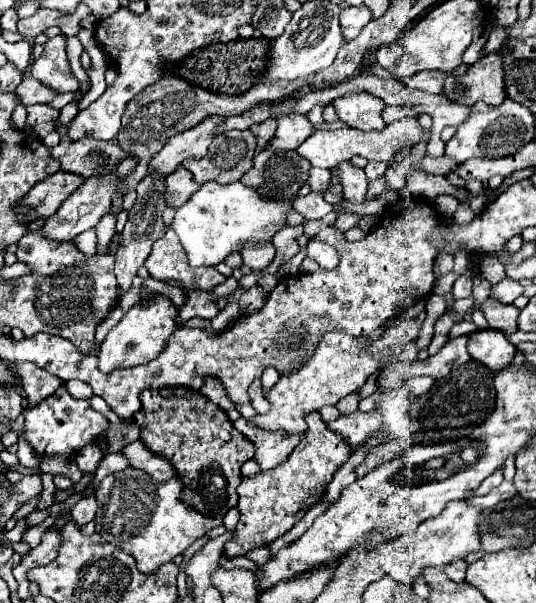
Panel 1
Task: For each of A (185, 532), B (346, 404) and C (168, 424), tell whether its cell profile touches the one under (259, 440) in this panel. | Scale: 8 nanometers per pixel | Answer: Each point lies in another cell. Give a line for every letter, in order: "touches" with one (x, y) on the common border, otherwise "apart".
A: apart
B: apart
C: touches (245, 437)

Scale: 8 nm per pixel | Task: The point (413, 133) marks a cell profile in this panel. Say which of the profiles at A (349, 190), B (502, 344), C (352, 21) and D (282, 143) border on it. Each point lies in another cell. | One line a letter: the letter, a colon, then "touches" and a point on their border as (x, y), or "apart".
A: touches (341, 162)
B: apart
C: apart
D: touches (305, 139)

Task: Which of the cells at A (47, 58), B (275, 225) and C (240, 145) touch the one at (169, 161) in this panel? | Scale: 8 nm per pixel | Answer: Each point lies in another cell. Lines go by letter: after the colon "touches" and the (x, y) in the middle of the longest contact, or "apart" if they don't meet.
A: apart
B: apart
C: touches (200, 157)

